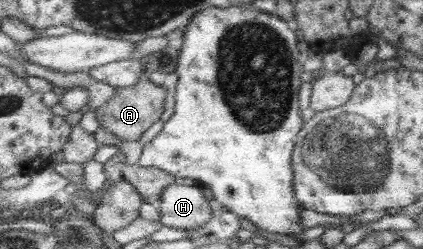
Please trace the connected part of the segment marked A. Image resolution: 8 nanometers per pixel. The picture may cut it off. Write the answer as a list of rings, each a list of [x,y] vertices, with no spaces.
[[[145,70],[138,83],[129,88],[115,88],[115,96],[109,104],[101,105],[94,111],[96,119],[102,129],[114,134],[121,141],[140,141],[142,134],[160,120],[164,114],[164,101],[166,100],[166,88],[156,85],[149,78],[149,71]]]

